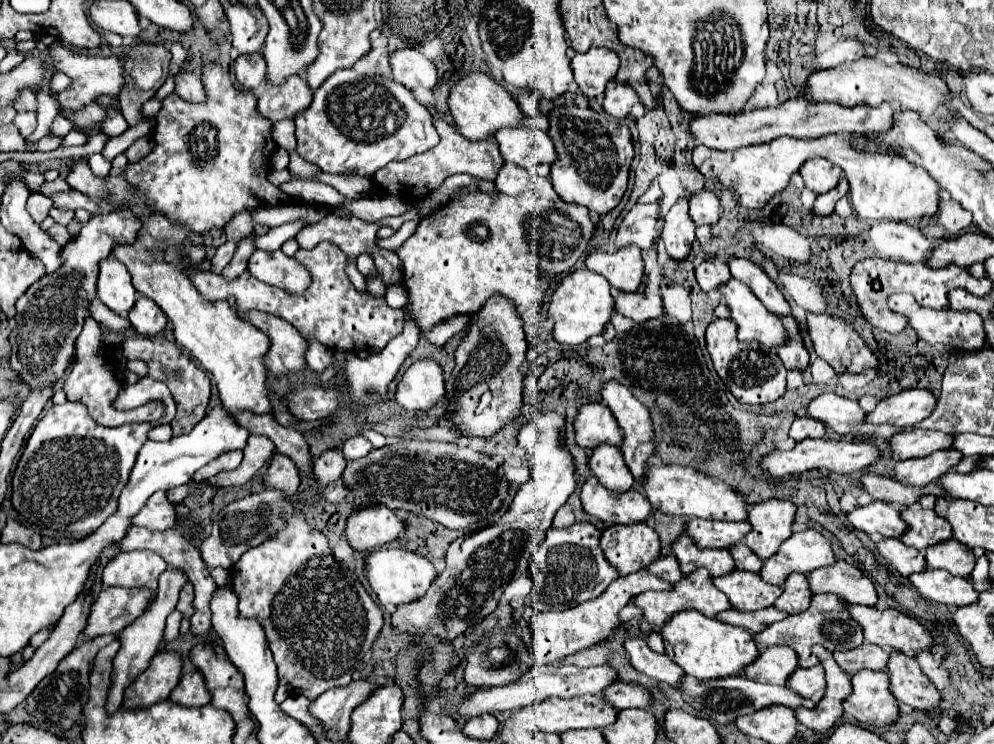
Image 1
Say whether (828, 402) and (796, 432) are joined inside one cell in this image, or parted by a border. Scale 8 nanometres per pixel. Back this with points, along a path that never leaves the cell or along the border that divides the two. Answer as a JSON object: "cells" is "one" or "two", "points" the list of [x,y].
{"cells":"two","points":[[807,415],[815,419],[820,419],[827,426],[827,429]]}

